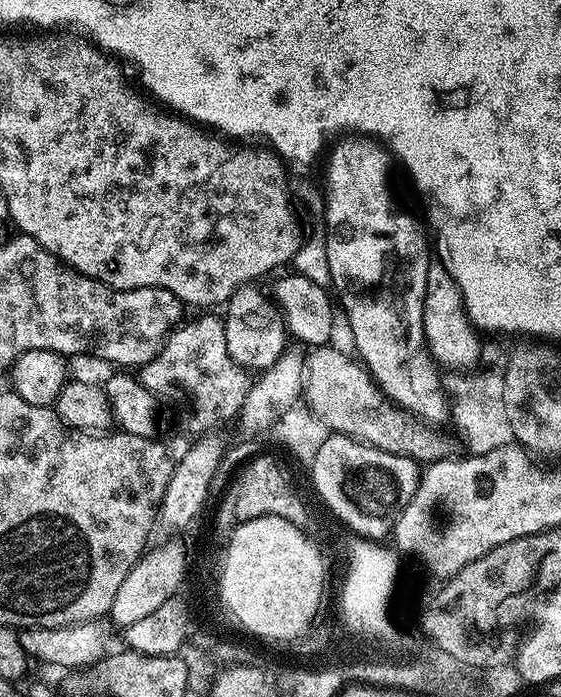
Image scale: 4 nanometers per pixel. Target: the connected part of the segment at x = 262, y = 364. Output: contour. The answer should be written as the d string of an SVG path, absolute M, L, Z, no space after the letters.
M245 286L238 289L226 305L228 311L228 316L226 315L224 320L226 350L230 350L230 358L234 358L238 367L252 374L266 372L286 351L284 317L275 303L265 296L256 289L256 286Z

